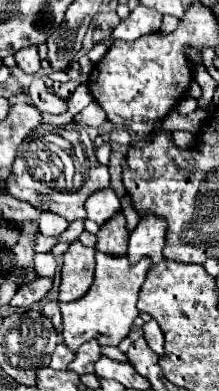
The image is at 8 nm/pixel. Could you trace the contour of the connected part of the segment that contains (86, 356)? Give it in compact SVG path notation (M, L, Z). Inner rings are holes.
M88 340L88 344L82 344L80 350L76 352L76 358L68 368L72 368L76 374L86 374L94 372L94 362L100 358L100 346L96 340Z

